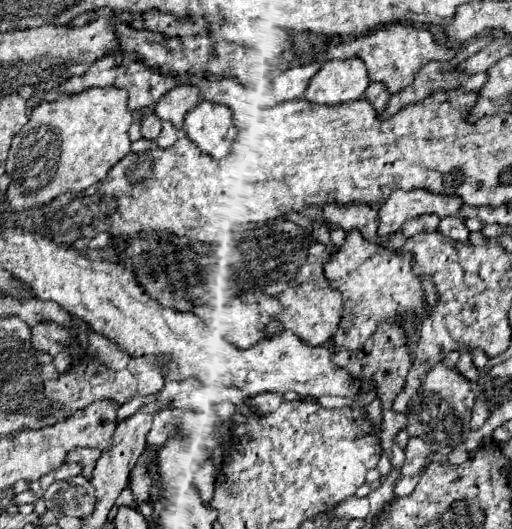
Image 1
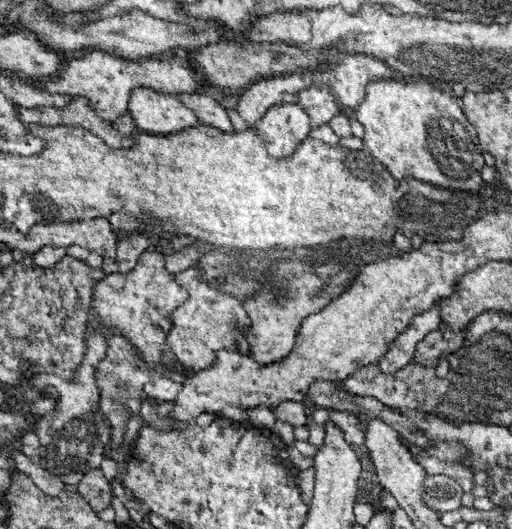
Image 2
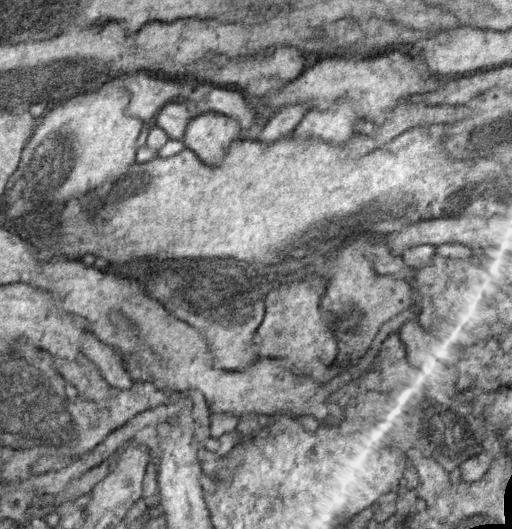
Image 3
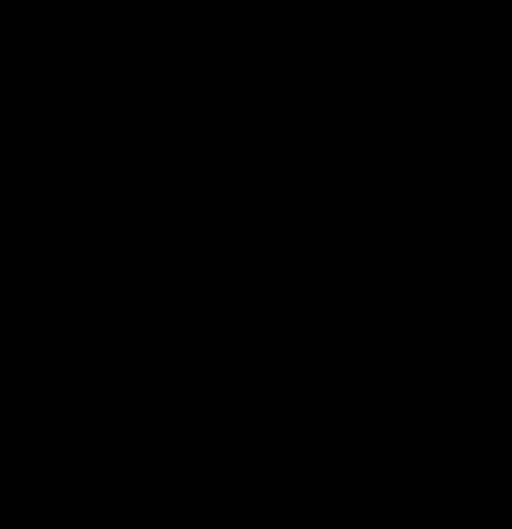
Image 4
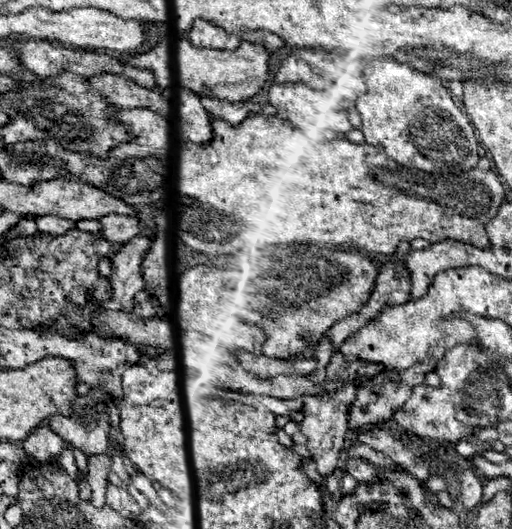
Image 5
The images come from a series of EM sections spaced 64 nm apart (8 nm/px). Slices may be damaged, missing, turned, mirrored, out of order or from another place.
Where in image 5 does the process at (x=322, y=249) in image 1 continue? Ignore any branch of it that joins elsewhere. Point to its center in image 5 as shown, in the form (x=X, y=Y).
(x=209, y=303)

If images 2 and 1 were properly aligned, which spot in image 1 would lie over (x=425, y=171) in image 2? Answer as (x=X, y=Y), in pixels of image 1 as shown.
(x=69, y=174)

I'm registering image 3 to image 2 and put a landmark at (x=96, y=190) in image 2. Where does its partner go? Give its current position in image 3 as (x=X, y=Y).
(x=403, y=189)

